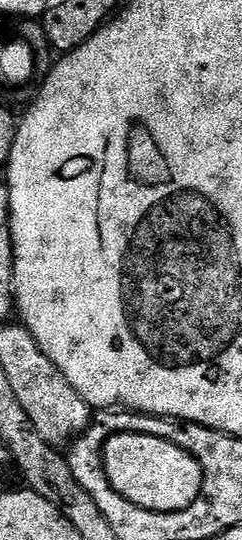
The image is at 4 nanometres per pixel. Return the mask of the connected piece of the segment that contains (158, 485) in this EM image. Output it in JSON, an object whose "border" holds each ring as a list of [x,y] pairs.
{"border":[[[113,434],[113,440],[107,447],[107,467],[110,470],[111,478],[114,479],[114,487],[123,494],[127,494],[134,502],[139,502],[146,508],[160,509],[166,511],[176,509],[183,511],[187,508],[191,499],[195,498],[200,490],[199,467],[184,451],[166,443],[156,441],[154,438],[128,437],[126,434]]]}

